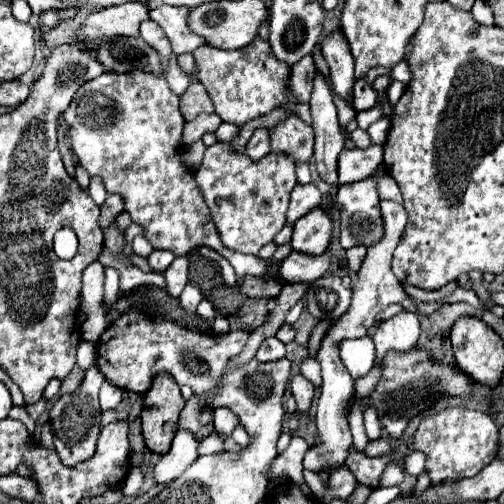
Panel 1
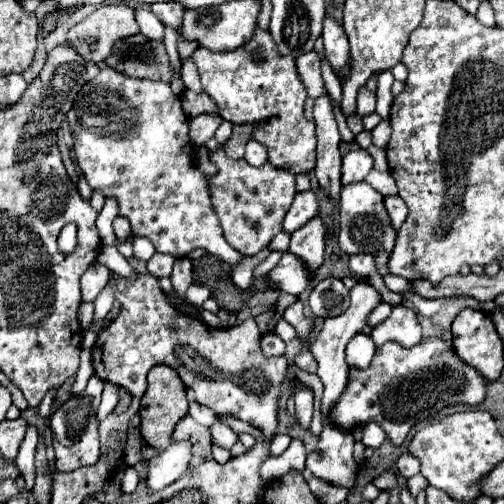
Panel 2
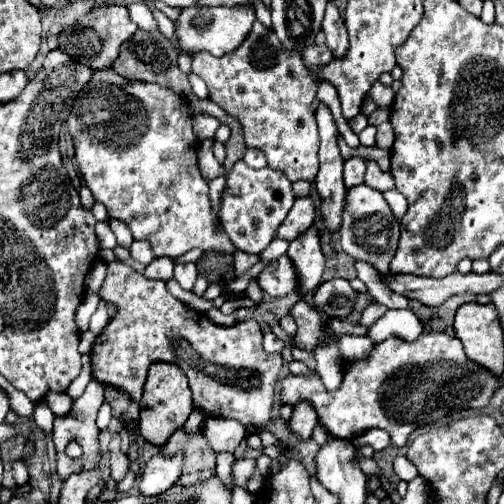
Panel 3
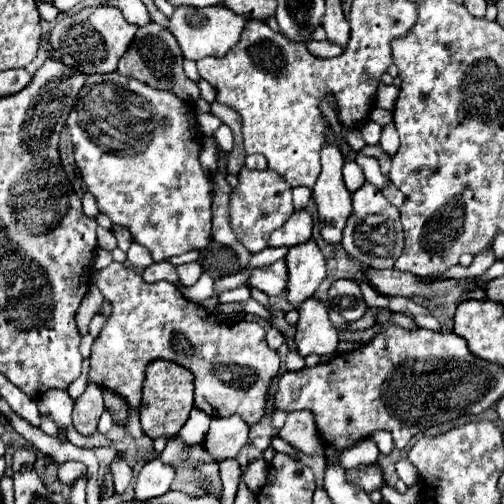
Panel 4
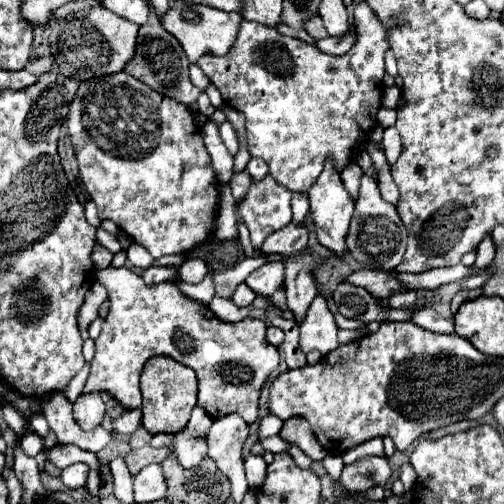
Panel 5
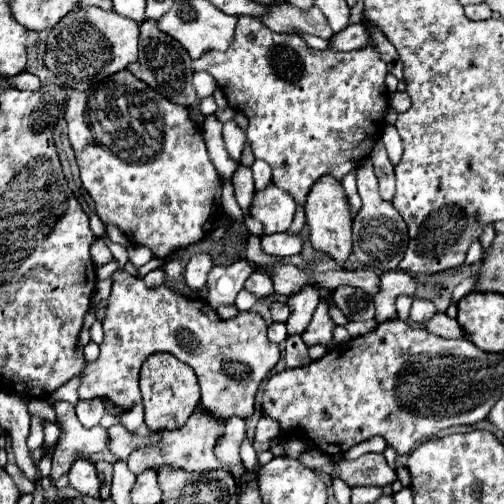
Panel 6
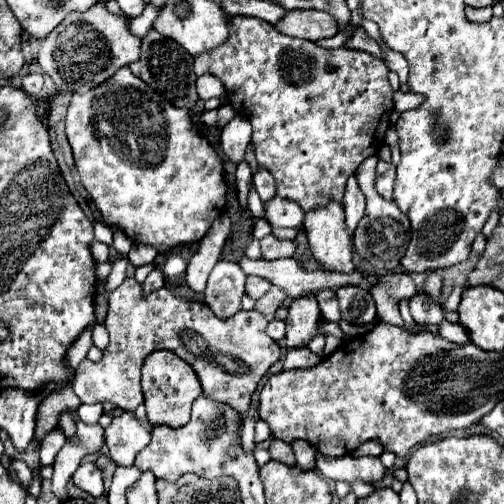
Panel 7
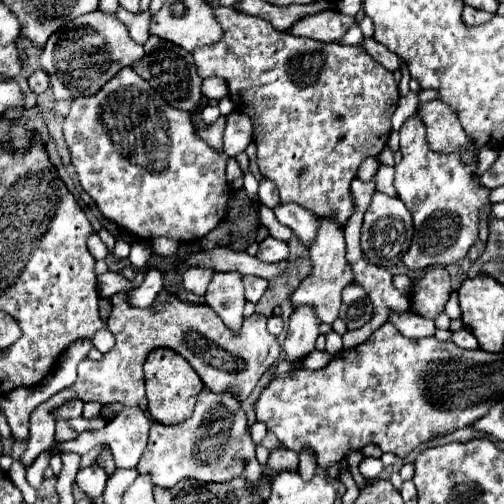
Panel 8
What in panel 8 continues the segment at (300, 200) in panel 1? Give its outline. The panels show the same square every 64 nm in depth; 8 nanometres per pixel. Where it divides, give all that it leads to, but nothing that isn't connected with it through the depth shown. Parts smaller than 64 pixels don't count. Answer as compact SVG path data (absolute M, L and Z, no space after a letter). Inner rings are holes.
M268 236L260 242L260 250L256 256L264 262L280 262L280 260L286 260L288 254L290 254L290 248L286 242Z

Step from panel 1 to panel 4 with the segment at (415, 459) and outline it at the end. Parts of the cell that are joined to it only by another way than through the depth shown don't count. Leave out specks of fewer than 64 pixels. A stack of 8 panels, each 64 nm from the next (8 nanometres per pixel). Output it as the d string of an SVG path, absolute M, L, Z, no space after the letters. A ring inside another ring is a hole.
M402 458L402 460L396 462L396 472L398 472L400 480L402 480L406 486L414 486L414 484L418 484L418 480L420 480L416 468L414 468L406 458Z

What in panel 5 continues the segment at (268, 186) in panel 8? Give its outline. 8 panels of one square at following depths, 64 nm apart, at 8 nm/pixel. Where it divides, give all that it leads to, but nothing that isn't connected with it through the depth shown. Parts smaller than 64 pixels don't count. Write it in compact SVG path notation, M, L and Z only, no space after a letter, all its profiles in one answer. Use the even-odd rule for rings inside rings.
M252 158L252 160L248 162L248 166L246 166L246 172L248 172L252 178L260 180L260 178L264 178L264 176L268 174L268 164L266 164L264 160L260 160L260 158Z

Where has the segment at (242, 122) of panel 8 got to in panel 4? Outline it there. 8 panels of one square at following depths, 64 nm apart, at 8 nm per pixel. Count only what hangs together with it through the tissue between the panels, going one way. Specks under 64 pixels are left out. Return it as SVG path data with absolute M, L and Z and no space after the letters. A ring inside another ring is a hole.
M222 124L222 126L216 130L216 142L218 142L218 146L220 146L224 152L228 152L228 150L232 148L232 130L230 130L226 124Z

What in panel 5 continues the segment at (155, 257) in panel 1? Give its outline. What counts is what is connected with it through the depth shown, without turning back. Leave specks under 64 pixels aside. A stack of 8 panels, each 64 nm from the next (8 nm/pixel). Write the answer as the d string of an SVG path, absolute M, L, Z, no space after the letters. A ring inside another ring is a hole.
M150 266L144 270L142 274L146 284L160 284L164 280L176 280L178 278L178 270L174 266Z

